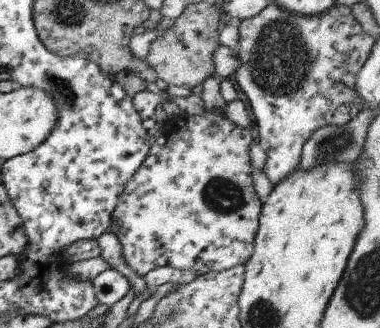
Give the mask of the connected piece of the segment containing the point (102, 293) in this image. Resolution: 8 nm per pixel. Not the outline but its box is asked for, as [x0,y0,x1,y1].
[91,269,130,307]

